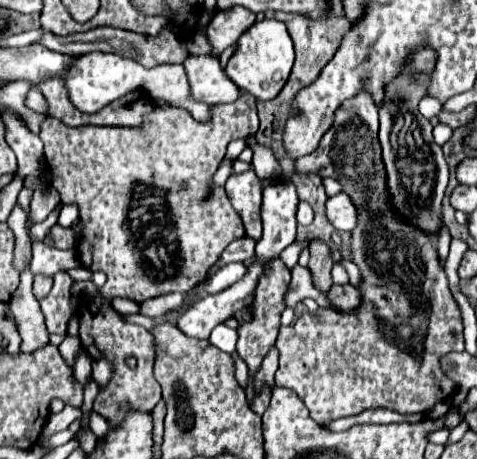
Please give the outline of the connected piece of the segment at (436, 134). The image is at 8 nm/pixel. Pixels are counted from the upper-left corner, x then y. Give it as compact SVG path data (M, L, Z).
M437 124L437 126L433 128L433 138L435 138L435 142L437 142L439 146L443 146L443 144L451 138L451 128L445 126L445 124Z

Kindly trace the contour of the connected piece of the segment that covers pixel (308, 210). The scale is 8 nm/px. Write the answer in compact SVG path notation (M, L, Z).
M301 200L299 202L299 210L297 210L297 222L303 226L309 226L313 222L313 208L309 206L309 202Z

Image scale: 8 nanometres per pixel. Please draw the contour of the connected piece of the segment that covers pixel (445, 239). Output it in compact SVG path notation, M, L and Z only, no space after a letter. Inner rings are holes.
M443 226L439 230L439 240L437 240L437 250L439 250L439 260L445 264L447 260L447 252L449 252L449 242L451 242L451 236L449 236L449 230Z

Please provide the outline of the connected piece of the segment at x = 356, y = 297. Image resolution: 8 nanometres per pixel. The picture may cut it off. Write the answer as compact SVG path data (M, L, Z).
M345 284L345 286L331 286L329 290L329 300L339 308L339 310L351 310L357 308L361 302L361 294L355 286Z

